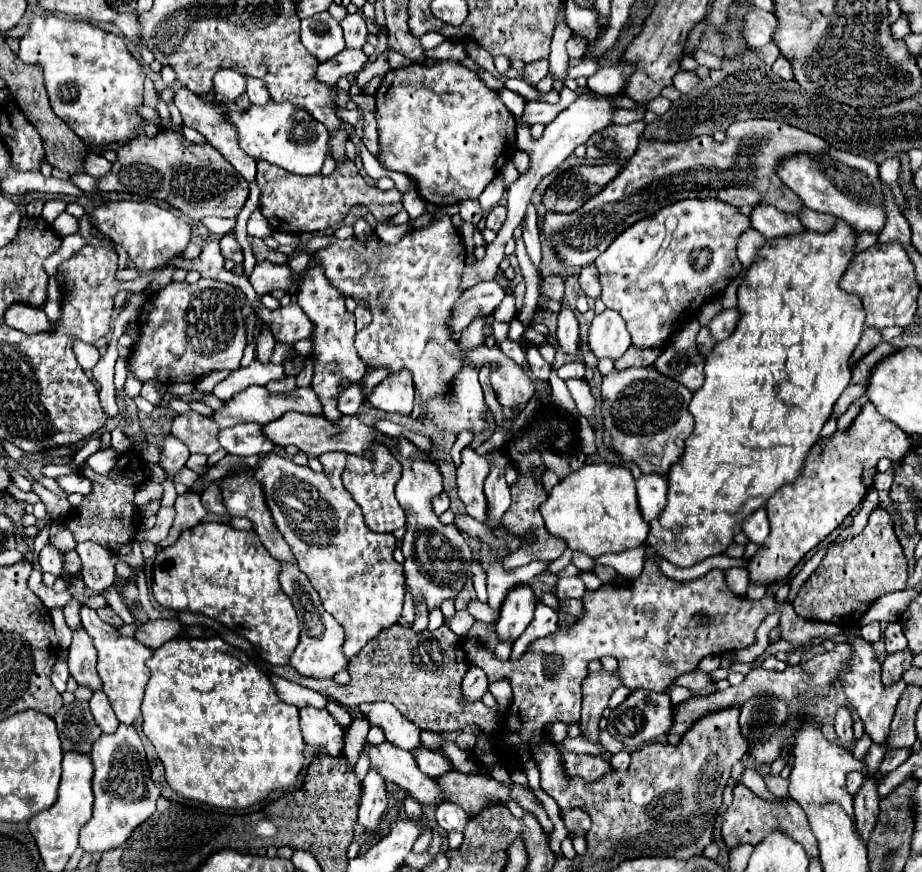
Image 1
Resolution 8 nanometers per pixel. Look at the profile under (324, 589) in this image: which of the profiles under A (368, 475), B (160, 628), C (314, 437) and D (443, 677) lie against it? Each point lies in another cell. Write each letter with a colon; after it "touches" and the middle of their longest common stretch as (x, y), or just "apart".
A: touches (361, 511)
B: apart
C: touches (340, 450)
D: touches (369, 640)

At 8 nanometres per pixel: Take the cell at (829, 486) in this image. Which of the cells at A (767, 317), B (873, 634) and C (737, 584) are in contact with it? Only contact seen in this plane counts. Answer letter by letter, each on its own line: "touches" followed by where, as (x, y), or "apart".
A: touches (797, 478)
B: apart
C: touches (749, 573)

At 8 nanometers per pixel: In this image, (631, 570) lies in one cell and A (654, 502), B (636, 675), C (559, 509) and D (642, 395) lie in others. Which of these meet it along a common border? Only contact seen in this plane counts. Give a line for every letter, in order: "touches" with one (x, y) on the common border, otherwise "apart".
A: apart
B: touches (639, 574)
C: touches (619, 552)
D: apart

